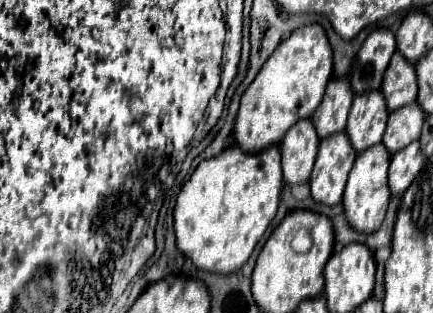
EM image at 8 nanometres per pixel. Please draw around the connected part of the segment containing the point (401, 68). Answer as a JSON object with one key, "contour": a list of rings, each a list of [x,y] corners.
{"contour":[[[399,53],[391,57],[391,63],[383,75],[383,97],[387,111],[395,111],[417,99],[417,75],[415,67],[405,61]]]}

